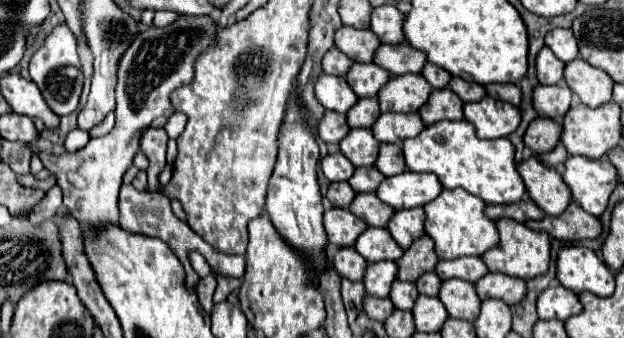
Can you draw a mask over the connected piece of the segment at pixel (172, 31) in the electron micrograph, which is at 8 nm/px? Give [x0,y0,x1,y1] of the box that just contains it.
[40,16,218,228]

